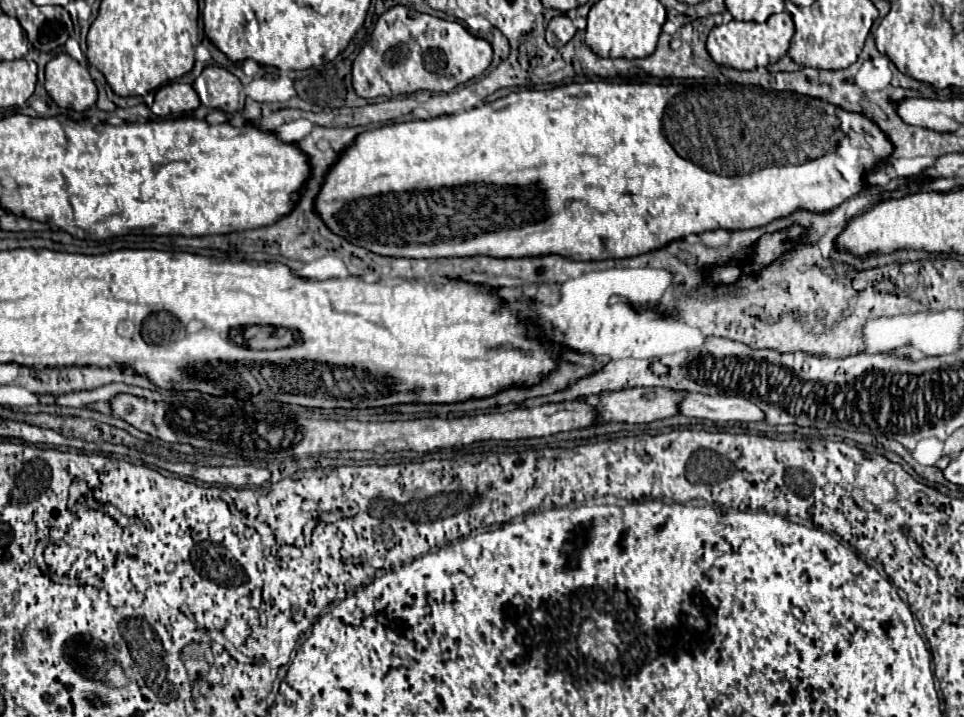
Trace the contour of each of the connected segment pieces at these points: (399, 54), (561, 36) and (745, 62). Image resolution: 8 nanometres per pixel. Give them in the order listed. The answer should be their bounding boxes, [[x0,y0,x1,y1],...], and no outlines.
[[353,5,491,99],[547,15,577,47],[707,11,795,71]]

